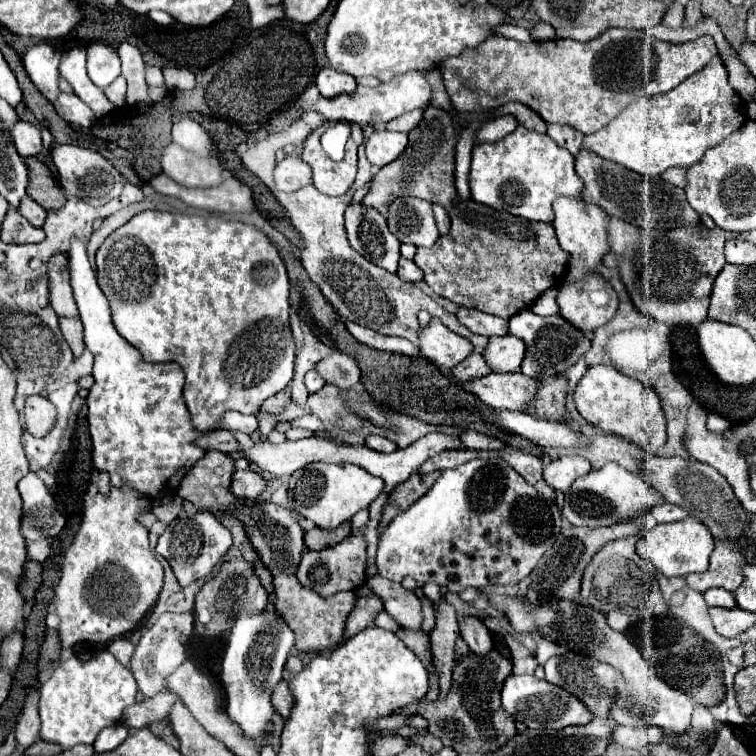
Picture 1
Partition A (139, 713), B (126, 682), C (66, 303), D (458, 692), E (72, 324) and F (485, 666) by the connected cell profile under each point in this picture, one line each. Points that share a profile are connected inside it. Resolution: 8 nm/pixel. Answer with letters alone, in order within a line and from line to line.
A
B
C
D F
E

